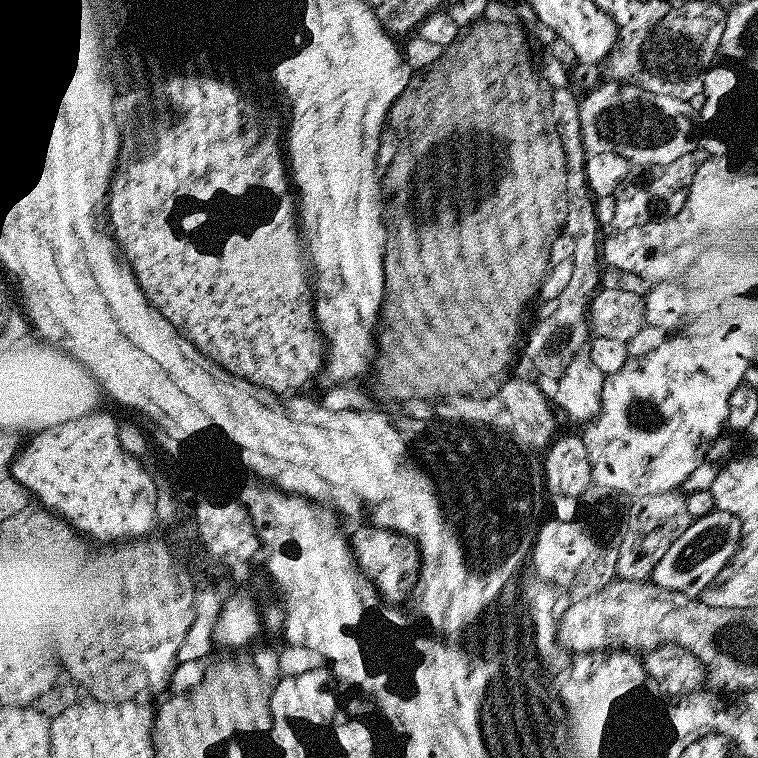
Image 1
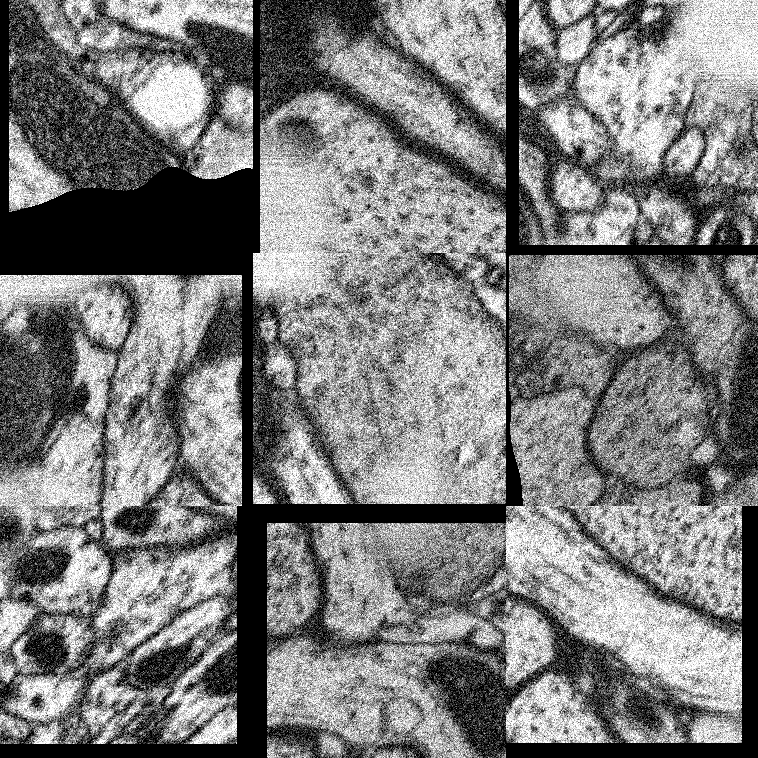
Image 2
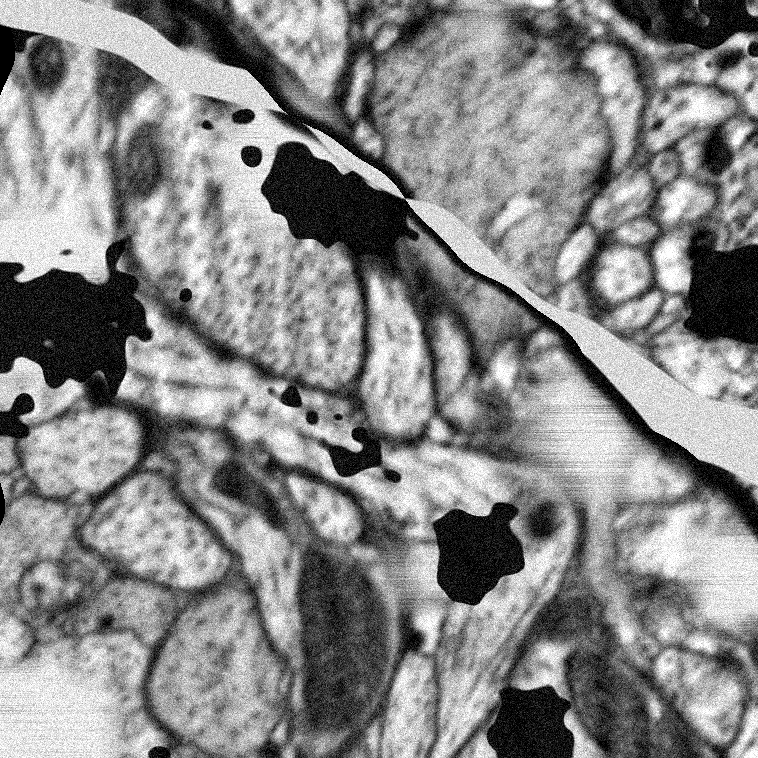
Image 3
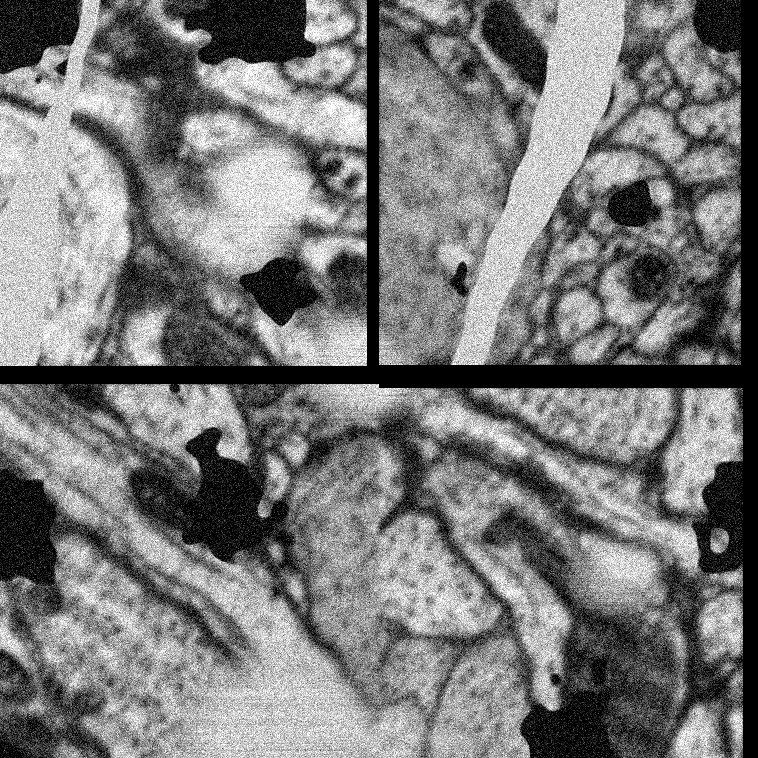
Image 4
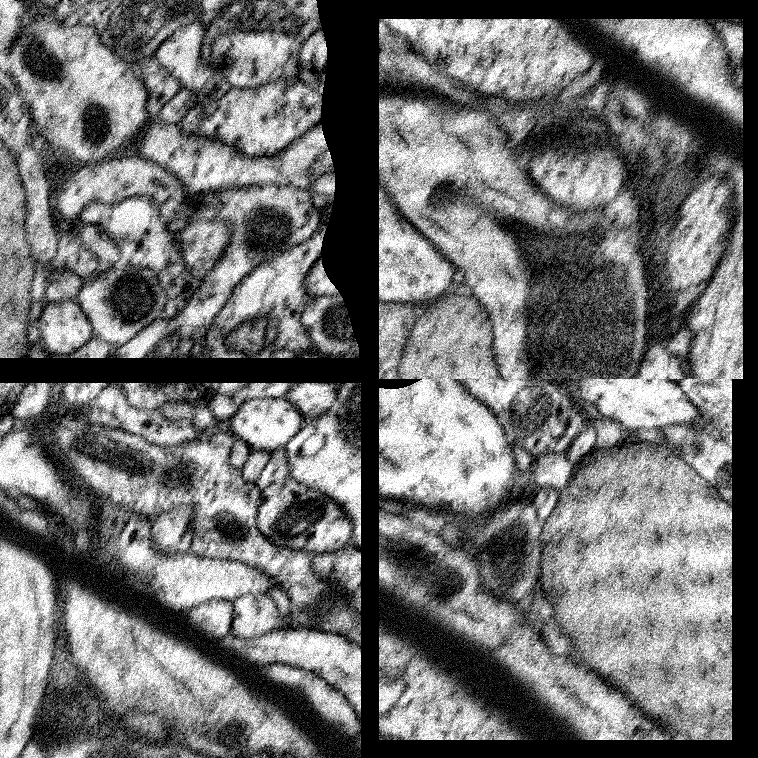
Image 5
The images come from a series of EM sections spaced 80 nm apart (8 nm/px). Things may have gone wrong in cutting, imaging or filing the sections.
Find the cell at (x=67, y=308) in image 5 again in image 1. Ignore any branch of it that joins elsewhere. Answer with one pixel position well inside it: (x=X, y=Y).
(x=616, y=314)

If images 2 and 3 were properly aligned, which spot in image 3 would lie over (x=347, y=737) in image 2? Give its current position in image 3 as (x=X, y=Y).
(x=385, y=521)

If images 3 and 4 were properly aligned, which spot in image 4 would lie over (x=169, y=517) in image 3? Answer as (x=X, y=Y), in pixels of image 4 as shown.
(x=444, y=568)

